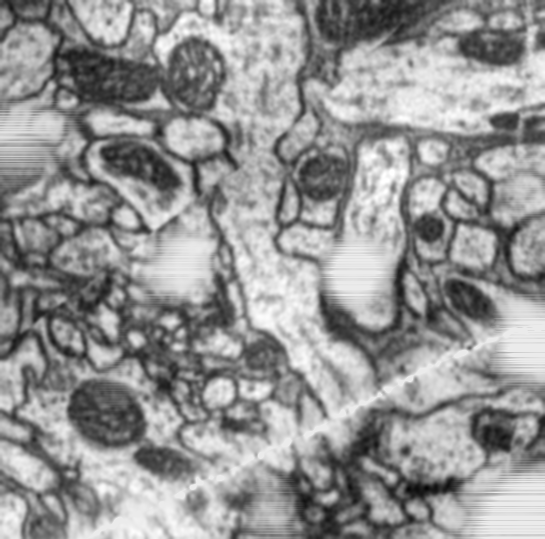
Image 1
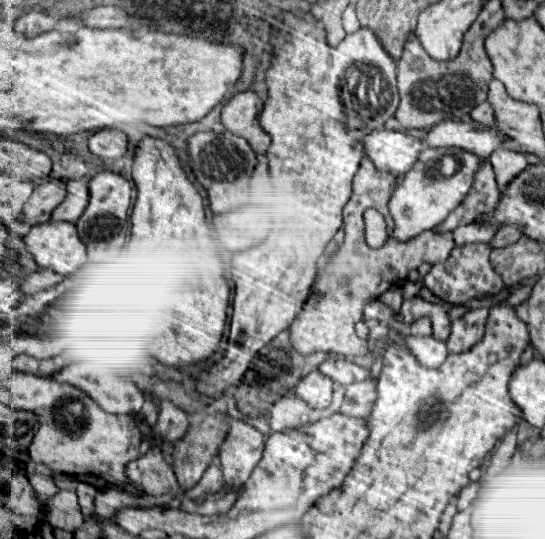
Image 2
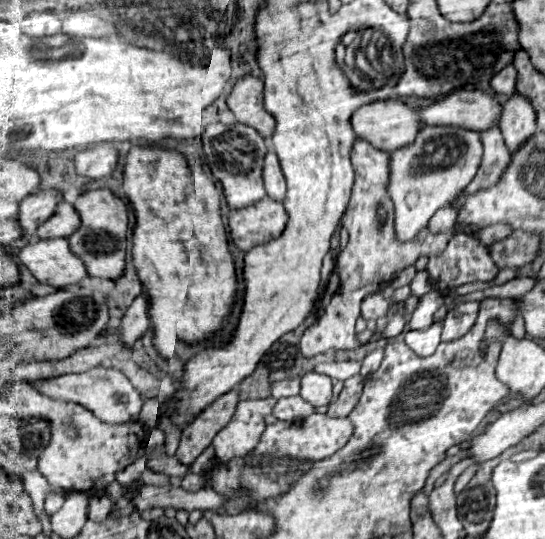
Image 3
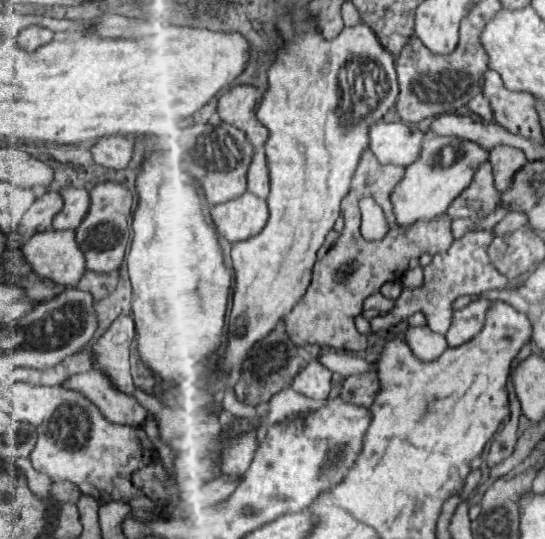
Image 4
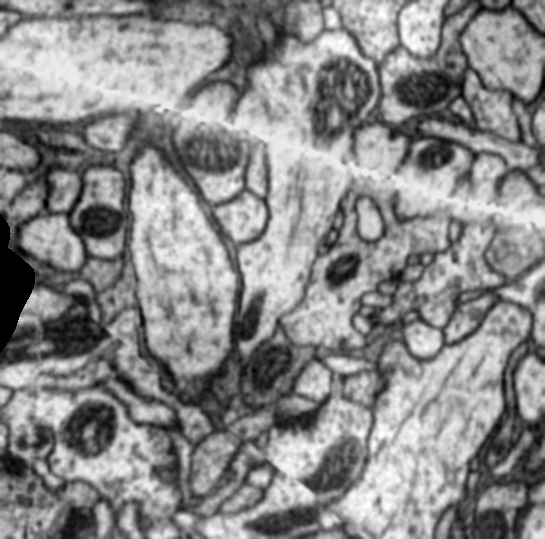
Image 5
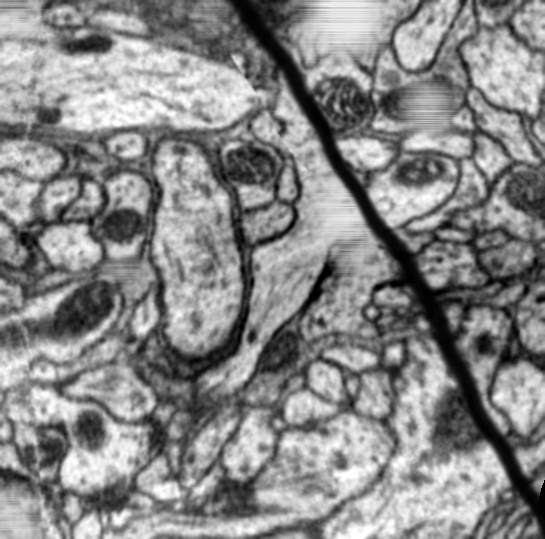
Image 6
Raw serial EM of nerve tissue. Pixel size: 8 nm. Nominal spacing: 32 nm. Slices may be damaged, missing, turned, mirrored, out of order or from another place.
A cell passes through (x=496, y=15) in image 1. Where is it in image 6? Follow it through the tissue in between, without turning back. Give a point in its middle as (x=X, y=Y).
(x=60, y=14)

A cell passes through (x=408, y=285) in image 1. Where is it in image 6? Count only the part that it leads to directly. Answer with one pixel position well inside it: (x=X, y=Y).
(x=146, y=318)

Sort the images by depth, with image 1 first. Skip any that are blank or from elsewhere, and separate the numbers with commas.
1, 3, 6, 2, 4, 5

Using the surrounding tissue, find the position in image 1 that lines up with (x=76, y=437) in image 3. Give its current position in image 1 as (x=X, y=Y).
(x=449, y=433)

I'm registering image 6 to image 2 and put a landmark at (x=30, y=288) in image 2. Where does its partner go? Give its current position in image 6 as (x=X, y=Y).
(x=40, y=288)

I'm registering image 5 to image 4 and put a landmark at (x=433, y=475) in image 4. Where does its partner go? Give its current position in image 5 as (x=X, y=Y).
(x=430, y=481)

